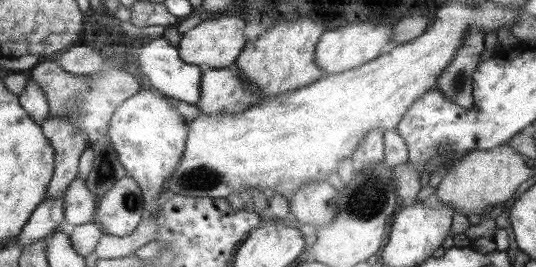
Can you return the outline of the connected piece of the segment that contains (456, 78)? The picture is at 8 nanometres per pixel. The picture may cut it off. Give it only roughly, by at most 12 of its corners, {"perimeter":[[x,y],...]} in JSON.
{"perimeter":[[469,29],[437,90],[474,108],[473,75],[485,52],[485,33]]}

